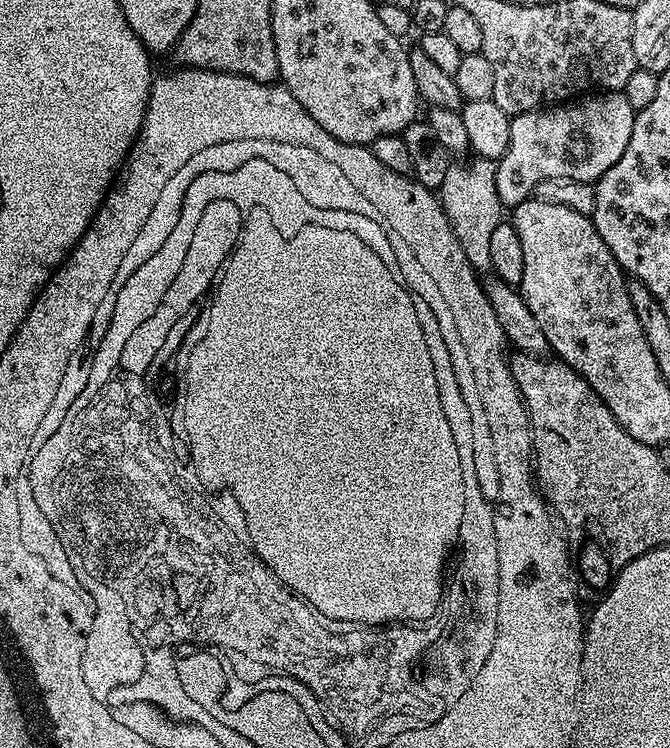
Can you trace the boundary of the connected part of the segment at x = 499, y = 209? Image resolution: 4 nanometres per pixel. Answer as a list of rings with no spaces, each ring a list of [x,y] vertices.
[[[471,159],[465,164],[453,163],[446,170],[446,178],[438,189],[438,195],[442,210],[454,230],[454,238],[458,238],[458,246],[462,246],[473,268],[488,274],[492,272],[490,238],[494,229],[505,219],[506,208],[504,212],[501,189],[495,182],[496,164],[490,160]]]

